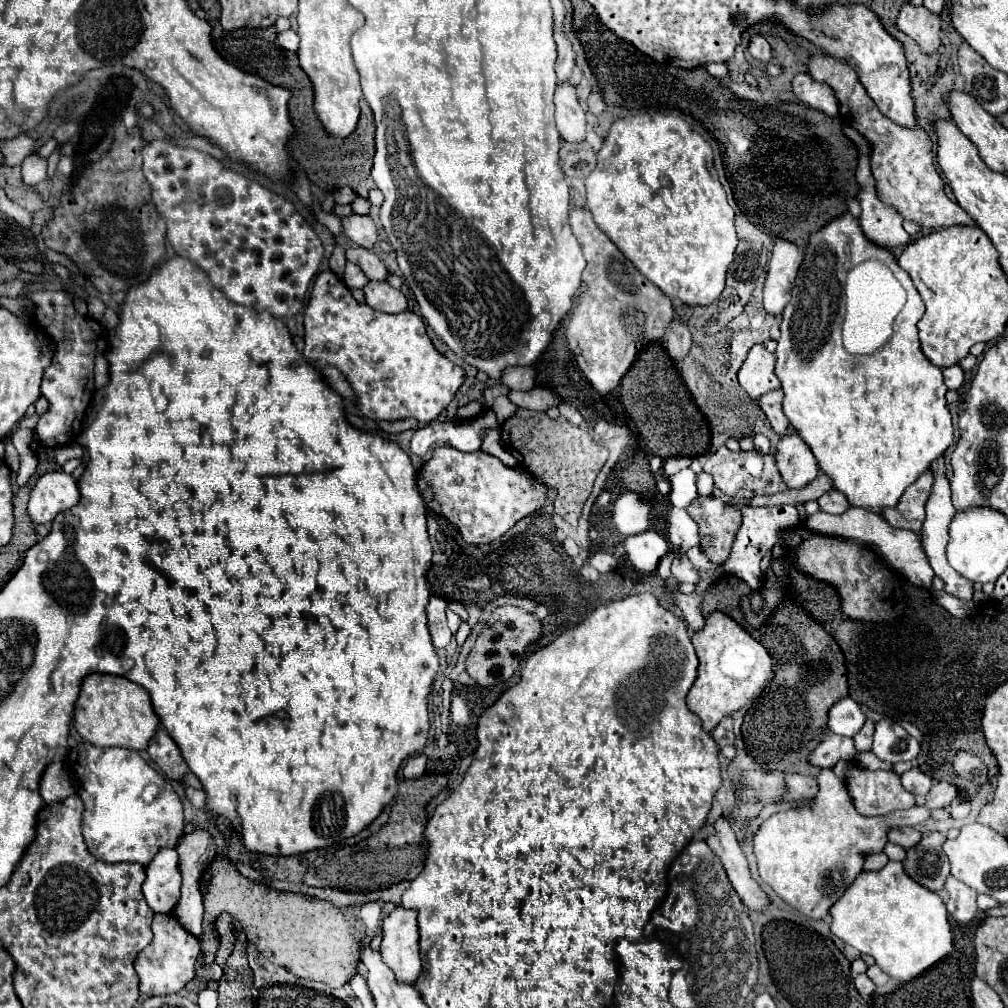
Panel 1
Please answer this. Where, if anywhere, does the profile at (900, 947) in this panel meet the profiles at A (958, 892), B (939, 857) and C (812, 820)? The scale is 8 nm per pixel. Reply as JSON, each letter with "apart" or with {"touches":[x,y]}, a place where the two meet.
{"A":{"touches":[947,911]},"B":{"touches":[917,881]},"C":{"touches":[844,890]}}

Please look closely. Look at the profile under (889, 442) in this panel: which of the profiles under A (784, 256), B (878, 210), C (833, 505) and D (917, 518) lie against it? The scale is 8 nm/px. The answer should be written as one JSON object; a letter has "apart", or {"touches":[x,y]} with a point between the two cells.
{"A":{"touches":[793,282]},"B":{"touches":[868,237]},"C":{"touches":[843,494]},"D":{"touches":[904,491]}}

